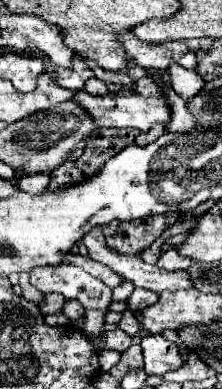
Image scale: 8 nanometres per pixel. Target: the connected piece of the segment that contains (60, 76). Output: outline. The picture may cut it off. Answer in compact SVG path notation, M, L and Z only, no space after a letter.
M55 69L55 81L61 85L61 87L67 87L67 89L73 89L73 91L79 91L83 89L85 81L93 75L91 69L83 69L83 71L75 71L75 69Z

